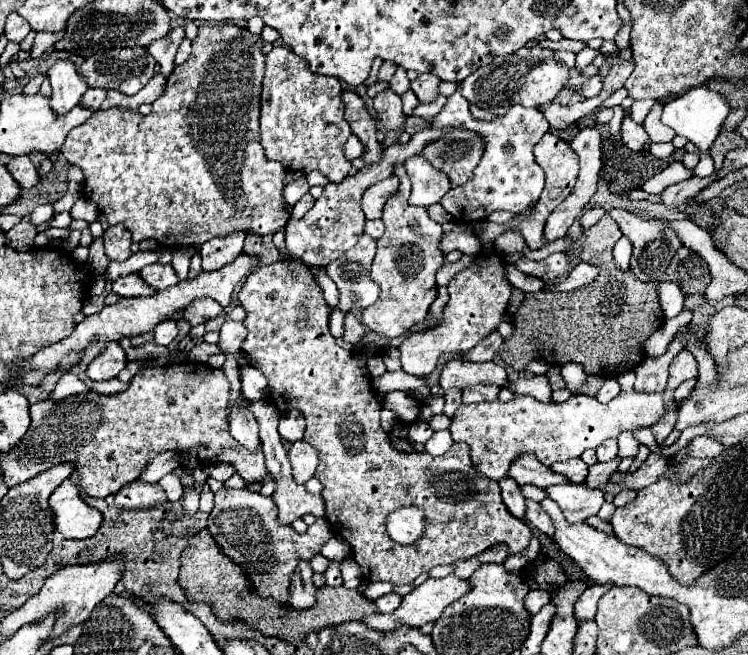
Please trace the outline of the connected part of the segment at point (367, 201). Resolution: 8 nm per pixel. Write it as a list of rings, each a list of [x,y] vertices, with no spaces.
[[[391,175],[389,179],[371,185],[371,187],[363,193],[363,211],[365,211],[366,219],[381,218],[387,199],[397,191],[398,186],[399,181],[397,181],[397,177]]]

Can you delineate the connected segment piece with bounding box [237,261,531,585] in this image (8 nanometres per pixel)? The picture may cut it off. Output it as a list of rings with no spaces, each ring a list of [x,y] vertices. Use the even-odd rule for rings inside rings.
[[[281,261],[269,267],[259,267],[247,277],[237,299],[247,311],[243,325],[249,331],[241,351],[267,377],[269,399],[275,403],[275,407],[281,413],[289,409],[297,409],[303,413],[307,423],[303,439],[319,451],[319,467],[315,471],[315,477],[323,485],[321,497],[327,507],[325,517],[333,525],[335,535],[351,545],[353,559],[359,563],[365,581],[389,581],[393,585],[405,585],[421,573],[427,573],[435,565],[473,557],[497,543],[507,545],[509,555],[521,555],[529,547],[531,529],[525,521],[509,513],[501,499],[497,481],[487,479],[483,473],[477,473],[477,469],[473,469],[469,447],[465,443],[455,443],[441,457],[433,457],[425,451],[401,453],[391,447],[389,435],[379,427],[381,405],[373,395],[371,375],[367,371],[367,359],[371,357],[371,353],[349,353],[335,343],[335,337],[327,327],[329,307],[311,271]],[[405,505],[417,505],[425,511],[427,519],[425,537],[421,537],[421,541],[415,541],[413,545],[395,543],[385,529],[389,513]]]

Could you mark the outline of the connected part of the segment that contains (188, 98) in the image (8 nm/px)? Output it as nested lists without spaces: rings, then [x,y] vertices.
[[[201,25],[197,37],[193,39],[193,51],[189,55],[189,59],[181,65],[177,65],[171,73],[171,77],[167,79],[167,87],[163,91],[163,95],[153,103],[153,111],[151,115],[143,117],[137,111],[121,111],[121,109],[107,109],[107,111],[95,111],[93,117],[89,117],[89,121],[85,121],[83,125],[79,125],[77,129],[73,129],[69,133],[69,137],[65,139],[65,145],[61,147],[61,153],[65,155],[65,159],[79,167],[83,171],[83,195],[87,199],[91,199],[99,213],[107,217],[109,225],[117,225],[123,223],[131,233],[133,233],[133,241],[139,243],[143,239],[155,239],[161,247],[167,249],[177,249],[177,247],[185,247],[185,245],[193,245],[199,247],[205,241],[219,237],[219,235],[229,235],[233,231],[245,231],[245,233],[259,233],[259,235],[267,235],[267,233],[277,233],[281,231],[287,223],[289,213],[285,213],[285,199],[283,199],[283,179],[285,179],[285,167],[281,163],[271,163],[259,143],[259,113],[261,113],[261,81],[265,75],[265,53],[263,53],[263,41],[259,35],[249,33],[245,27],[239,25]]]

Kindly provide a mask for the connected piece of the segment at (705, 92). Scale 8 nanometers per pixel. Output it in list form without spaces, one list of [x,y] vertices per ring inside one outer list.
[[[701,85],[701,87],[693,87],[687,93],[671,99],[669,103],[665,103],[663,107],[663,115],[661,115],[661,123],[665,123],[667,127],[671,127],[677,135],[685,137],[687,141],[691,141],[697,149],[699,149],[699,165],[695,167],[695,175],[699,177],[709,177],[713,173],[713,157],[709,155],[709,149],[713,145],[713,141],[717,139],[727,115],[729,115],[731,107],[725,101],[725,97],[721,97],[721,93],[717,91],[709,91],[709,87]]]

